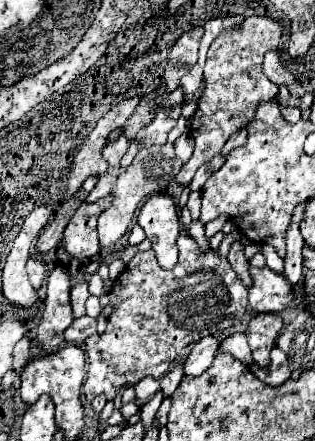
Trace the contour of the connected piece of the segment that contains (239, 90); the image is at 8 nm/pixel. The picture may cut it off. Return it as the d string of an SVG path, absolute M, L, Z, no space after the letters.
M247 17L245 25L233 33L225 33L217 37L207 53L205 63L205 93L199 101L197 113L203 113L199 117L199 127L191 128L190 135L195 139L195 149L191 159L183 165L181 173L177 173L175 181L181 185L189 185L195 171L207 163L213 155L221 153L227 139L243 129L255 115L259 103L271 101L277 97L279 87L271 83L263 73L263 55L271 49L277 49L279 39L283 35L283 25L269 17Z

